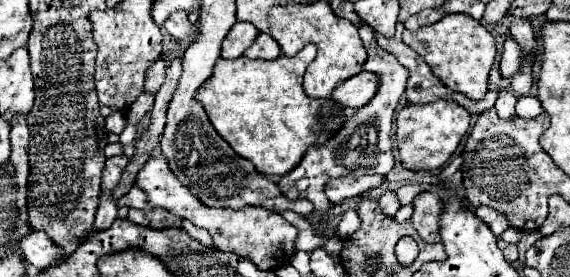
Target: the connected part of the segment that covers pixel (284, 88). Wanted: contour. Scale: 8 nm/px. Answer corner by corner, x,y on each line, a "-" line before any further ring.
307,44
297,56
279,56
275,60
249,60
245,56
239,56
235,60
219,58
211,78
203,82
203,86
197,90
197,100
203,104
211,124
219,132
223,140
229,142
229,146
243,158
251,160
255,168
261,174
277,174
285,176
289,174
303,158
307,148
311,146
323,146
331,140
333,134
339,132
339,126
345,124
345,108
331,98
309,98
303,88
303,74
307,66
313,62
317,54
315,44

